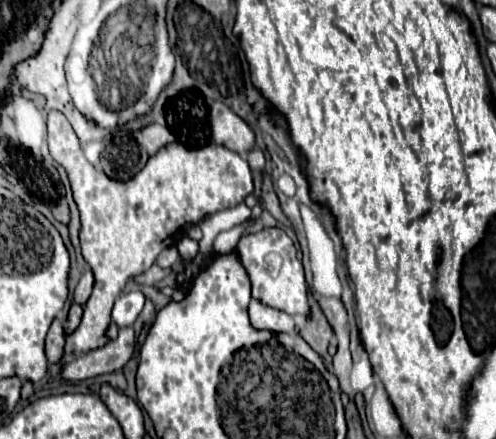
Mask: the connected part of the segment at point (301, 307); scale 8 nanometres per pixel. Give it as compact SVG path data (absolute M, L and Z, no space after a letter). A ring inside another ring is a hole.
M266 228L258 234L246 234L240 238L236 250L234 250L246 268L250 282L252 282L252 296L260 300L262 304L268 304L272 308L278 308L288 314L300 314L304 318L310 318L310 306L308 306L308 286L304 278L302 262L296 256L294 242L286 236L280 228Z

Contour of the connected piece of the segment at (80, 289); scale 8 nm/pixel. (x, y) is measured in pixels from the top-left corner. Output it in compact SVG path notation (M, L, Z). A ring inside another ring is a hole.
M92 270L84 272L78 286L76 286L76 294L74 294L74 302L78 304L84 304L88 298L90 298L90 292L92 292L92 286L94 286L94 274Z

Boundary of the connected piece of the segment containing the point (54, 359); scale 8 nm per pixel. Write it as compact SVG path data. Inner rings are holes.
M54 320L46 336L46 358L50 364L58 364L64 356L64 328L60 320Z

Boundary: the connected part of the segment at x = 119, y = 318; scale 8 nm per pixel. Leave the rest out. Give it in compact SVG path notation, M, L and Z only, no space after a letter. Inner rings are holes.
M140 290L122 294L112 310L112 320L122 328L122 326L132 326L138 318L138 314L144 308L144 294Z

